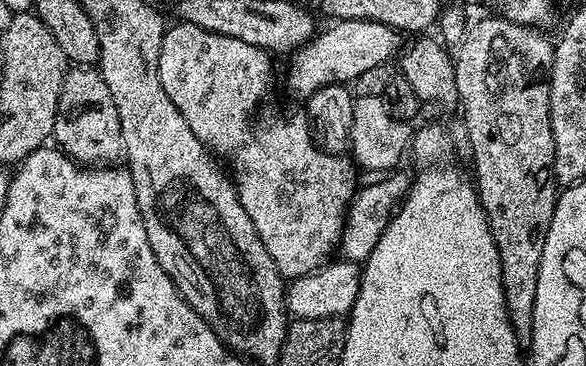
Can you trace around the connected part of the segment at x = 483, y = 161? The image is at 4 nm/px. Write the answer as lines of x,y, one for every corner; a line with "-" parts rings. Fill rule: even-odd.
495,17
495,19
482,19
479,23
469,24
468,30
463,34
460,42
457,44
456,50
453,52
452,58
454,60
454,72
456,73
456,89
458,90
458,101
460,104
460,112
462,111
462,119
466,122
466,131
470,134
470,151
474,154
474,175
472,171
472,179
476,184
476,190
478,192
478,202
482,204
482,211
486,215
486,220
490,226
490,232
492,237
496,241
496,249
498,250
498,256
500,257
500,269
502,270
502,288
504,289
504,301
506,302
506,308
508,309
508,317
510,323
514,327
514,332
518,338
518,342
523,345
529,345
532,341
532,309
536,309
536,277
540,277
540,257
544,257
544,237
548,237
548,225
552,225
552,213
554,212
554,205
556,202
556,180
554,178
554,138
552,137
552,121
550,120
550,70
554,64
554,49
555,44
549,43
548,40
542,36
543,32
536,27
525,27
519,23
513,23
510,19
503,19
501,17

